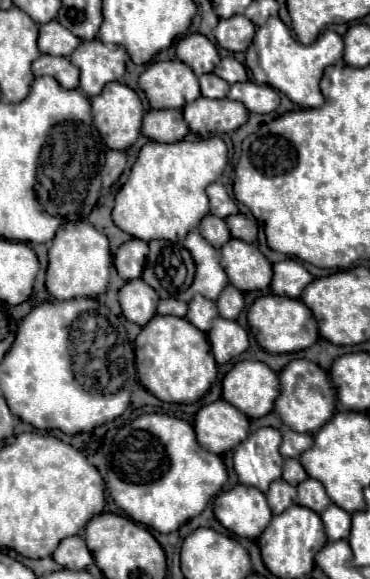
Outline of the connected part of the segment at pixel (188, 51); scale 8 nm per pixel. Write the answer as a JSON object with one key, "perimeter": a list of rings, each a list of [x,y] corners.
{"perimeter":[[[189,34],[177,42],[177,58],[185,62],[197,76],[213,72],[219,64],[219,52],[215,44],[203,34]]]}

